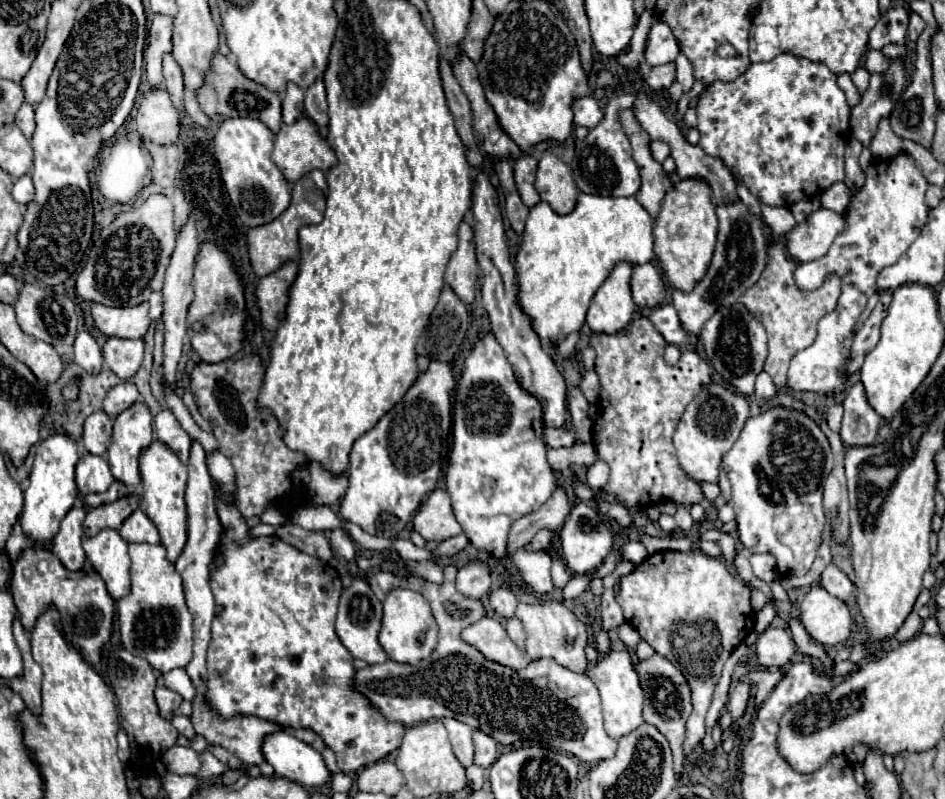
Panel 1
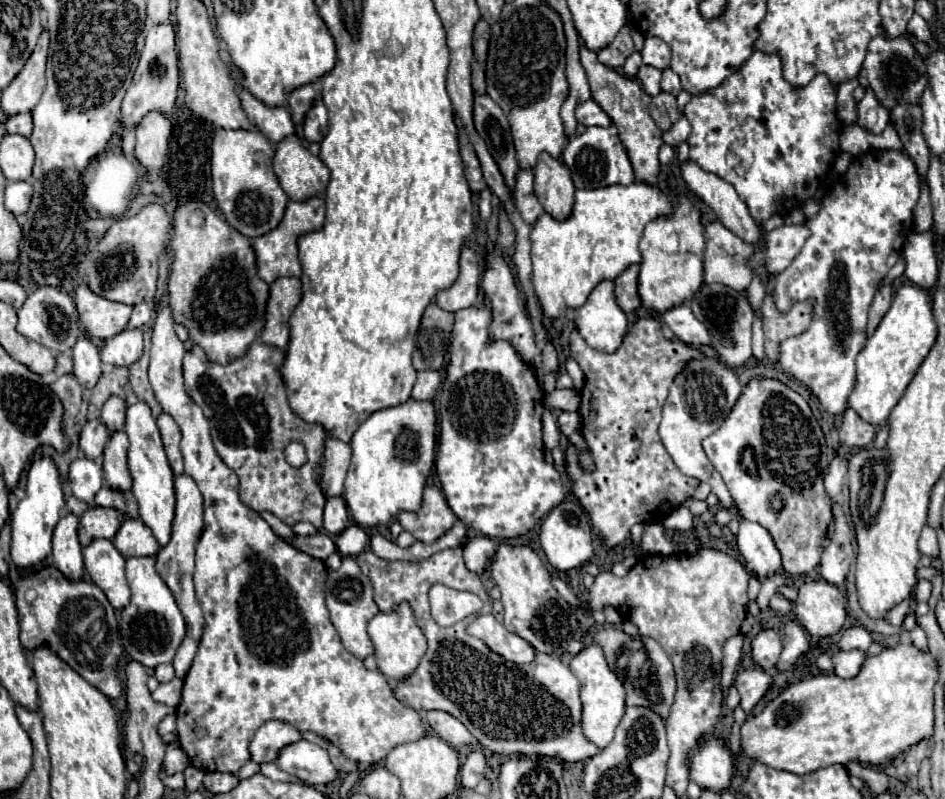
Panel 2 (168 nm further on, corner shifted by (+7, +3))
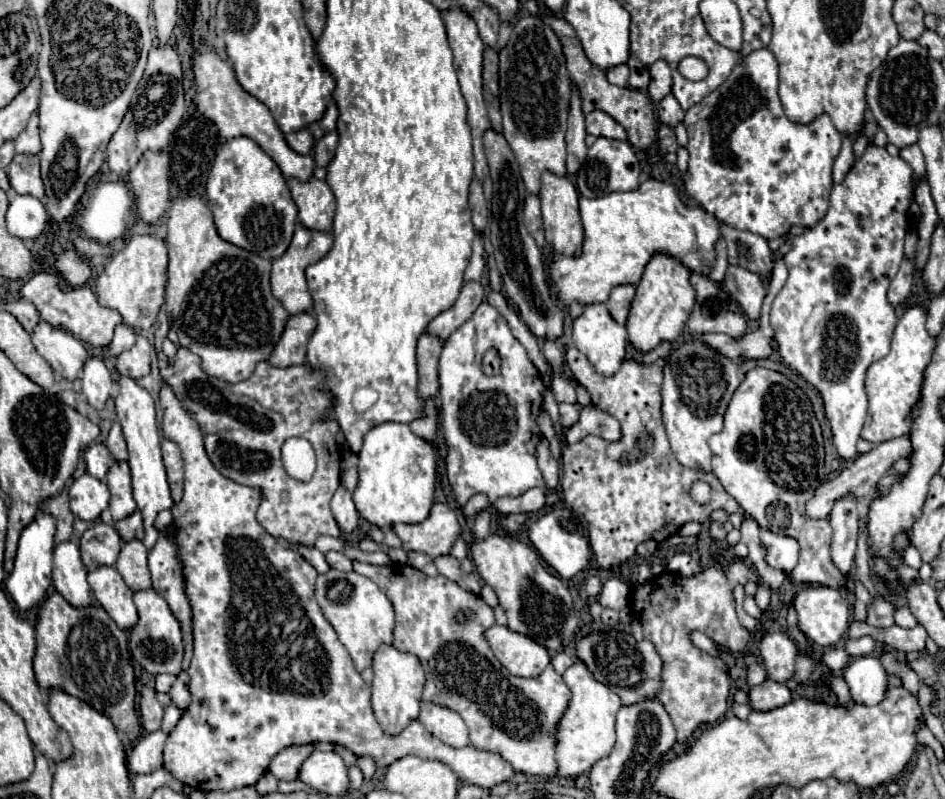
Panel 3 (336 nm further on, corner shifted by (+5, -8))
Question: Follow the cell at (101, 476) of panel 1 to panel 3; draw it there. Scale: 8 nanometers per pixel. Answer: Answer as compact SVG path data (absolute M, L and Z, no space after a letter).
M85 473L73 481L69 487L69 497L75 517L83 521L95 521L109 503L109 489L103 481Z

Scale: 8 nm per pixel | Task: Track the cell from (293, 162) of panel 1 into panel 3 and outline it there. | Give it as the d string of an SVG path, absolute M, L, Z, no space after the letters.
M289 177L287 187L291 189L291 197L299 209L299 223L307 229L329 233L335 213L335 197L329 185L315 177L309 177L307 181Z

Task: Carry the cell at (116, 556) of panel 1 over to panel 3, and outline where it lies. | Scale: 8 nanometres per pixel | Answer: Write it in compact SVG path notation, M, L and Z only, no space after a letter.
M97 567L87 573L87 581L95 599L107 609L111 619L121 629L131 629L137 621L137 609L133 603L133 591L125 585L119 571L115 567Z

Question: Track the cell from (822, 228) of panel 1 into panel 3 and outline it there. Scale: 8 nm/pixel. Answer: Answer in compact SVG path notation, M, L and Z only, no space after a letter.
M739 265L727 267L725 285L727 285L729 293L735 297L735 301L739 301L743 313L749 319L759 319L761 303L767 295L767 289L769 289L763 279L765 279L763 275L751 273Z

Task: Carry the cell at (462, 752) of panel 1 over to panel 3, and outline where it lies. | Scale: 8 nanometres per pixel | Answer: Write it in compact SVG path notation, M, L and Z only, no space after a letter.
M421 703L419 721L427 727L427 731L431 735L441 739L449 747L469 745L467 727L455 711L449 711L439 705L431 705L431 703Z

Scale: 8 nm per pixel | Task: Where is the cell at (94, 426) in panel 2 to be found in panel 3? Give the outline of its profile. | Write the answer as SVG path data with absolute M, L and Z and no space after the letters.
M93 443L85 451L85 463L87 463L87 473L91 473L97 479L105 479L109 467L113 465L113 455L105 447L105 443Z

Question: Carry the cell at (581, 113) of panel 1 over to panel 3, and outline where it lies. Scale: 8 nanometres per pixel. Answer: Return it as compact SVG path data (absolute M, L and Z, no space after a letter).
M591 111L585 117L585 129L587 129L587 133L591 133L595 137L609 137L609 139L621 139L621 141L627 139L627 131L619 123L615 123L613 117L609 117L603 111Z

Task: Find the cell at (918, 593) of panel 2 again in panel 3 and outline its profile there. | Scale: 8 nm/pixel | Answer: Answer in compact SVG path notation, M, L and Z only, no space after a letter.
M901 605L901 607L895 611L895 623L897 623L899 627L915 627L915 625L917 625L917 621L915 621L915 617L913 617L913 613L909 611L907 605Z

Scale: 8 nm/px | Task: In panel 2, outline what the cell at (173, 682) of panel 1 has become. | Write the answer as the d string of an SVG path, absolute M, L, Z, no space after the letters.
M161 664L155 668L155 678L159 682L169 682L175 678L175 672L173 672L173 664Z

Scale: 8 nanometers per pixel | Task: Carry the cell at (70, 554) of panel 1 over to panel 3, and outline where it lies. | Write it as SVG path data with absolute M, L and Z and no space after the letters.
M63 541L53 551L53 585L73 607L91 605L87 569L75 541Z

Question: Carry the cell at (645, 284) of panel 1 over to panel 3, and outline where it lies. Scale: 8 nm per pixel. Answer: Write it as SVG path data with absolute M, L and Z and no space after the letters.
M617 285L617 287L611 291L609 301L607 301L607 307L609 307L611 317L613 317L619 325L625 325L633 297L635 297L635 287L633 287L633 285Z

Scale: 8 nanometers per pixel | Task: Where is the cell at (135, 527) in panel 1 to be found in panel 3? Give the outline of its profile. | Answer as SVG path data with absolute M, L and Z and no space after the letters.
M139 539L127 541L121 547L115 569L121 573L121 577L133 591L151 587L151 573L147 567L147 557L149 557L149 549Z

